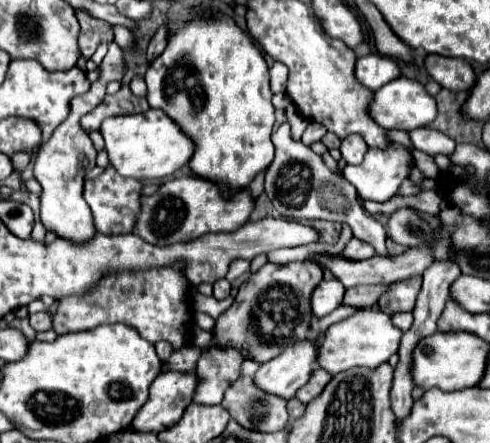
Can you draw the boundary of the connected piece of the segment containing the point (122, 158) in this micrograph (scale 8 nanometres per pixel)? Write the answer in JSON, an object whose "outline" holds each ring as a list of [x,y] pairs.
{"outline":[[[148,110],[142,114],[108,118],[100,126],[100,134],[104,138],[104,148],[108,152],[110,166],[116,168],[120,176],[136,180],[166,178],[184,164],[188,164],[194,152],[192,140],[184,132],[180,132],[180,128],[168,116],[164,116],[162,110]]]}

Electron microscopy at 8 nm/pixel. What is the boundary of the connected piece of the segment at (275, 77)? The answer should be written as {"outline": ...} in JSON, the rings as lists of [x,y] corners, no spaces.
{"outline":[[[274,62],[274,66],[270,68],[270,86],[272,92],[286,92],[286,82],[288,82],[288,68],[280,62]]]}

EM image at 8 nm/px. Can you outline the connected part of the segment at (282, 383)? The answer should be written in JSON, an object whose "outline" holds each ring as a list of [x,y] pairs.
{"outline":[[[314,342],[294,344],[274,360],[264,362],[260,366],[254,376],[256,386],[288,400],[298,392],[298,388],[302,388],[310,380],[312,364],[316,360],[318,348]]]}

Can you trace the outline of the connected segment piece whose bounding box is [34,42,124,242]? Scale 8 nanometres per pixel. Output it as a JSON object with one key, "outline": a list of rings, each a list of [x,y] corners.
{"outline":[[[116,42],[108,44],[108,54],[102,60],[102,78],[92,84],[92,88],[72,100],[72,108],[68,118],[52,132],[50,140],[36,152],[34,160],[34,178],[42,186],[40,194],[40,220],[46,230],[54,232],[58,238],[68,238],[70,242],[88,242],[92,236],[96,236],[96,228],[92,222],[92,212],[82,198],[82,188],[84,188],[84,178],[86,172],[96,166],[96,150],[88,138],[88,134],[80,128],[80,118],[88,114],[100,100],[104,100],[106,94],[106,84],[112,80],[120,80],[124,74],[124,60],[122,60],[122,50]]]}

